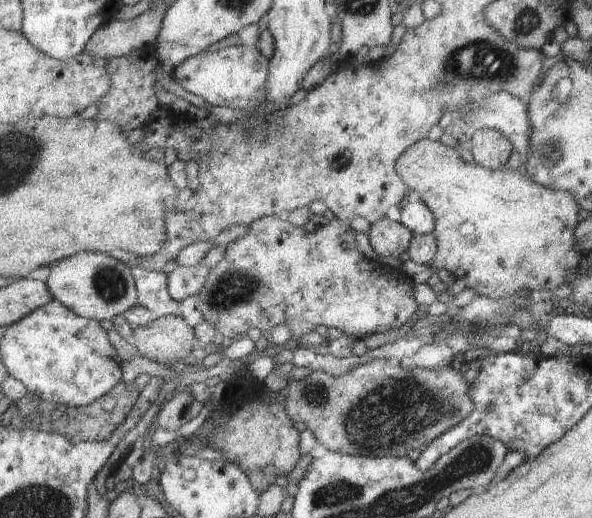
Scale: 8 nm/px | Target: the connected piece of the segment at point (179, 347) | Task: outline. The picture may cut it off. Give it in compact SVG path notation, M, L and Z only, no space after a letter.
M175 315L157 318L149 326L134 328L133 332L138 354L163 365L171 365L183 360L190 354L192 355L196 348L194 346L197 341L195 328L188 326L182 316Z

